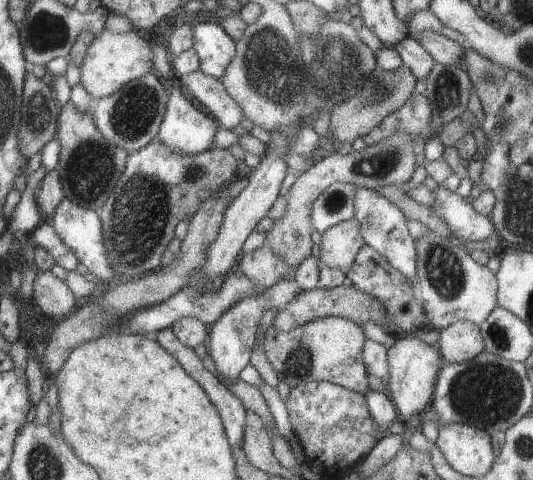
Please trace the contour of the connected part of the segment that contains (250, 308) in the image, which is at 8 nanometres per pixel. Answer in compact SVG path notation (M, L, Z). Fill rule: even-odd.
M281 279L277 284L266 288L260 294L244 296L242 300L232 302L232 306L228 306L228 310L224 310L218 316L218 320L212 324L212 328L208 331L208 355L214 361L215 378L218 382L226 386L228 381L238 379L238 372L249 364L256 330L264 312L270 308L282 309L300 292L302 292L302 288L294 282L294 279L287 281Z

